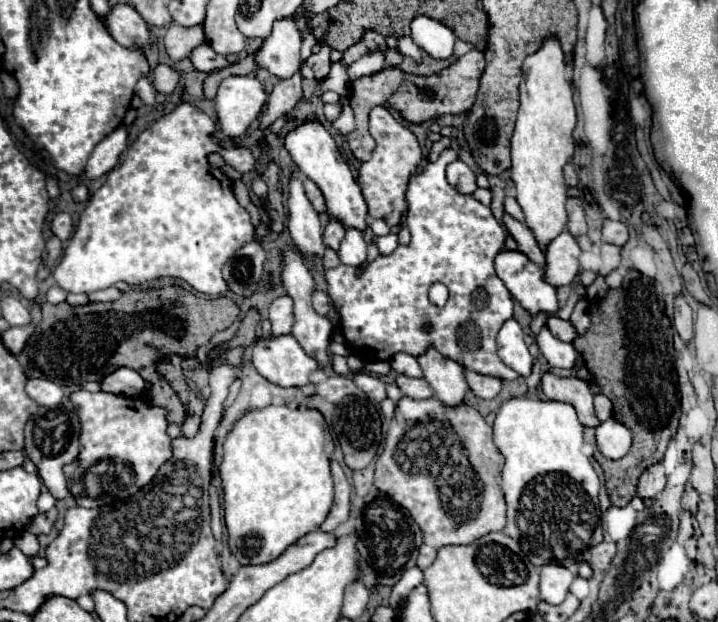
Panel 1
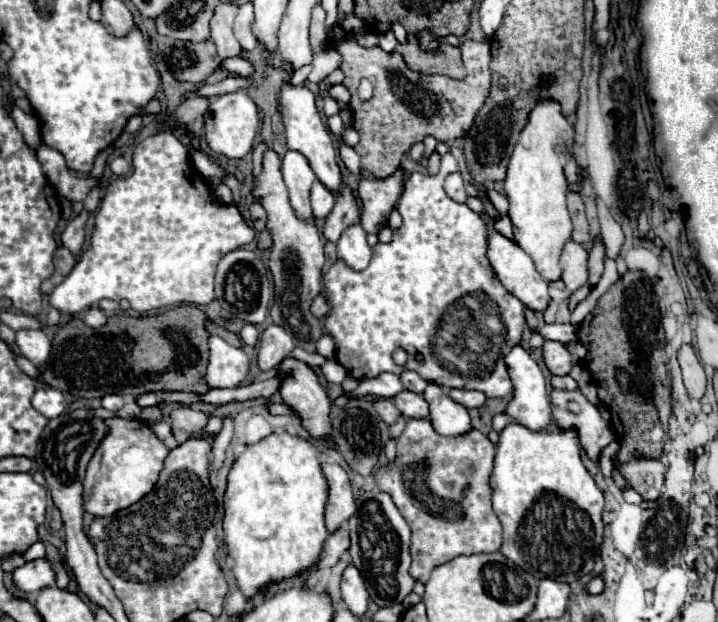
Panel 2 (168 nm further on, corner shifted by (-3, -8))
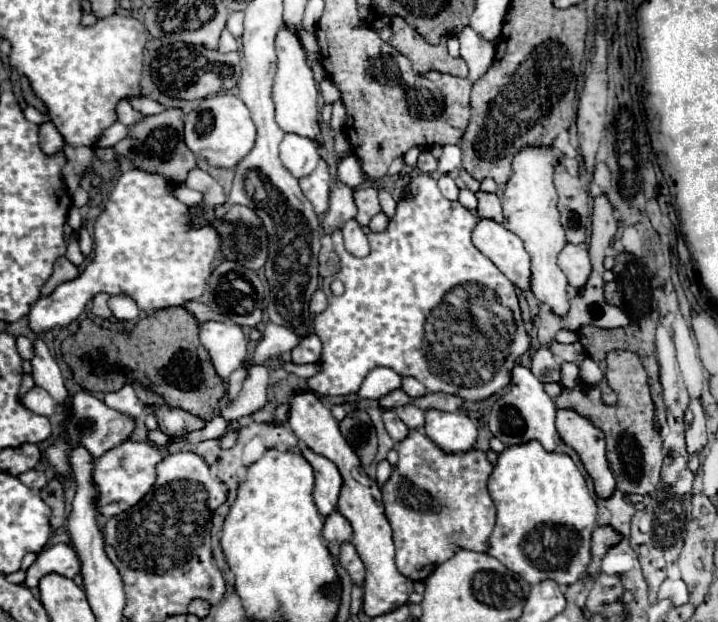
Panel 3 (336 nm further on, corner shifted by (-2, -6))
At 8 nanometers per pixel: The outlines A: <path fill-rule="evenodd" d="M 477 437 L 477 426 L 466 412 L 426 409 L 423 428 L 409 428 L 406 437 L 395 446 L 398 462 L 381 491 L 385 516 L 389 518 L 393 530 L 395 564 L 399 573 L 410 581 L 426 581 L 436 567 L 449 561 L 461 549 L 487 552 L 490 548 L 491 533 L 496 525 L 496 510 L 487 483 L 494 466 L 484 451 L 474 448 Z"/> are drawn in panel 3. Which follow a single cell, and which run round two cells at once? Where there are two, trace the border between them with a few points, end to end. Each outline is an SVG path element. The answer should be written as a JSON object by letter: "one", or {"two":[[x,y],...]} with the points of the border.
{"A":{"two":[[422,429],[436,444],[445,450],[460,452],[473,448]]}}

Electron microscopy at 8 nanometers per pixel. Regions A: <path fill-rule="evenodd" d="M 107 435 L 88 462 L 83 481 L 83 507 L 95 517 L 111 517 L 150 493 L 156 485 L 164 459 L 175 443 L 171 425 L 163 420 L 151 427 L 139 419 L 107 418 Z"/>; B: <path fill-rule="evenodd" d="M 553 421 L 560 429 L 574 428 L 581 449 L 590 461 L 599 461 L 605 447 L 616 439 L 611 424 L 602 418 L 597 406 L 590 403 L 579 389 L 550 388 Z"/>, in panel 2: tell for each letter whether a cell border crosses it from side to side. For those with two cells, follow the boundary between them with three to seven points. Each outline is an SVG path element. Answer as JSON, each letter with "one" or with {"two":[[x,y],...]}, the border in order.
{"A":{"two":[[151,427],[155,435],[169,449]]},"B":"one"}

